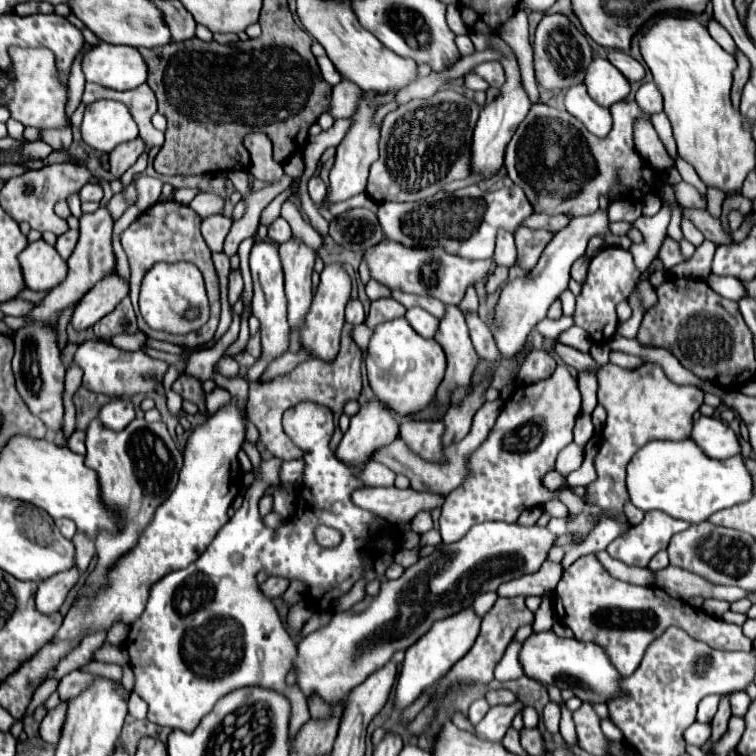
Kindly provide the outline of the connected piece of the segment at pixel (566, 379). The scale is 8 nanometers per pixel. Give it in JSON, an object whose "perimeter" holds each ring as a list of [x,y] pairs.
{"perimeter":[[[562,362],[548,380],[518,386],[504,404],[492,428],[492,436],[488,436],[484,448],[478,448],[476,456],[472,456],[472,476],[460,488],[452,490],[442,506],[442,542],[450,544],[460,540],[472,526],[482,522],[514,524],[524,510],[542,506],[554,496],[560,498],[572,514],[596,514],[596,508],[584,504],[584,500],[574,496],[568,488],[548,492],[540,484],[542,476],[554,470],[558,452],[572,442],[572,428],[580,410],[582,394],[578,380]]]}

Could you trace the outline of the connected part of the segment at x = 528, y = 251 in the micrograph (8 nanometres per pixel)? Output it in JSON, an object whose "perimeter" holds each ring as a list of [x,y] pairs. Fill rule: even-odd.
{"perimeter":[[[518,228],[516,230],[516,264],[522,270],[532,270],[540,258],[540,252],[544,250],[544,246],[548,244],[548,240],[554,234],[544,232],[544,230],[528,230],[528,228]]]}

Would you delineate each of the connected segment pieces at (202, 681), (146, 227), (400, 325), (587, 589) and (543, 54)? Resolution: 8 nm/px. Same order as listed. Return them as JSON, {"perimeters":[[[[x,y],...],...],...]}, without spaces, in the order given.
{"perimeters":[[[[276,458],[262,462],[262,466],[258,468],[258,478],[248,488],[242,506],[220,528],[220,532],[206,548],[206,552],[188,568],[170,572],[168,576],[158,580],[150,588],[146,610],[130,626],[126,650],[128,650],[128,664],[134,672],[132,692],[136,692],[140,698],[148,702],[148,720],[158,726],[192,732],[222,696],[246,686],[264,686],[278,694],[284,694],[289,699],[290,740],[311,718],[307,700],[301,690],[296,685],[290,686],[286,683],[288,664],[292,664],[292,656],[296,656],[296,644],[286,632],[272,600],[268,600],[258,590],[258,582],[256,582],[258,552],[272,538],[272,530],[262,524],[262,516],[258,512],[258,500],[262,498],[264,490],[270,484],[278,484],[276,472],[280,464],[282,462]]],[[[174,200],[170,202],[156,202],[154,206],[150,206],[146,212],[142,212],[138,216],[136,222],[132,222],[122,234],[120,234],[120,242],[122,248],[128,256],[128,264],[130,264],[130,298],[134,304],[134,310],[138,310],[138,290],[140,290],[140,282],[144,278],[144,274],[156,264],[156,262],[192,262],[200,268],[200,272],[204,274],[206,280],[206,288],[208,288],[208,298],[210,298],[210,320],[208,324],[204,324],[198,332],[188,334],[188,336],[172,336],[168,332],[160,332],[160,330],[152,330],[144,318],[138,314],[138,328],[150,336],[150,338],[158,338],[158,340],[166,340],[166,342],[174,342],[174,344],[186,344],[186,346],[198,346],[204,344],[208,340],[214,338],[216,326],[218,326],[218,318],[220,318],[220,296],[218,296],[218,276],[210,258],[210,248],[206,246],[202,234],[200,234],[200,216],[194,214],[188,206],[182,206]]],[[[396,318],[396,320],[382,322],[372,330],[372,338],[364,362],[366,362],[372,392],[380,400],[390,404],[394,412],[402,416],[410,416],[422,410],[434,398],[436,388],[444,378],[446,356],[434,338],[422,338],[408,324],[406,318]]],[[[596,554],[580,556],[562,574],[554,592],[554,612],[562,624],[572,628],[576,640],[600,644],[612,656],[612,662],[624,676],[630,676],[640,666],[652,640],[662,636],[672,624],[716,650],[752,650],[752,640],[742,634],[740,626],[728,624],[702,610],[694,610],[686,602],[670,598],[662,588],[636,586],[618,580],[608,574]]],[[[548,14],[542,18],[534,38],[534,68],[536,80],[544,88],[568,88],[572,84],[580,84],[590,62],[592,48],[580,26],[574,26],[564,14]]]]}

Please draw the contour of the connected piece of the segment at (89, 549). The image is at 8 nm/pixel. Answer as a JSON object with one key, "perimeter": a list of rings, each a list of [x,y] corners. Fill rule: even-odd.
{"perimeter":[[[78,531],[74,535],[72,542],[75,547],[76,566],[80,573],[84,573],[96,553],[94,542]]]}

